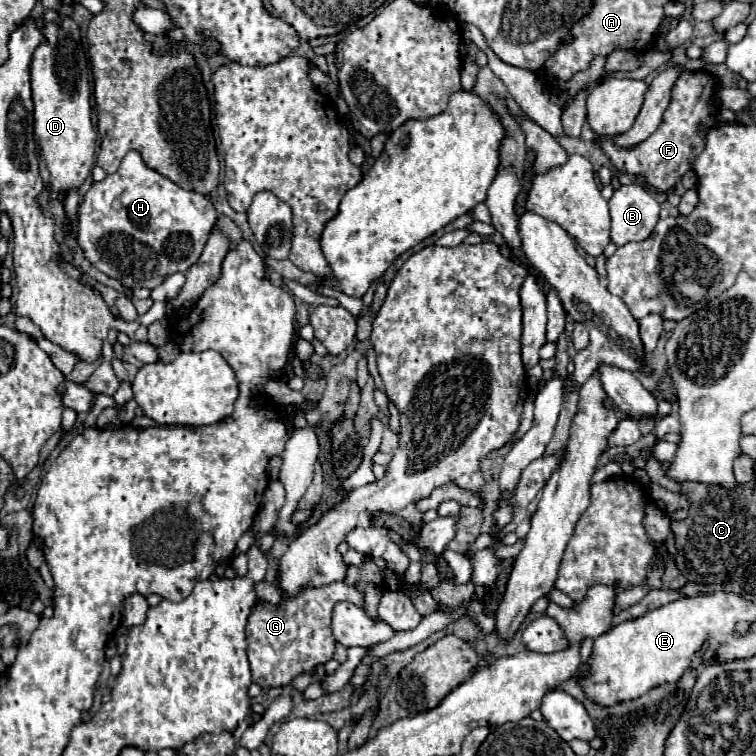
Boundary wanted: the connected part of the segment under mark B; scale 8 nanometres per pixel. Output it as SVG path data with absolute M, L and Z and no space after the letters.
M638 184L622 186L616 190L608 206L612 216L610 238L616 246L648 238L660 214L660 204L646 188Z

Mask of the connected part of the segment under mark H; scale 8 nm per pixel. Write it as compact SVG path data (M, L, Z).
M130 150L114 174L102 182L92 182L78 208L78 244L86 260L110 278L120 280L128 288L156 288L174 272L186 272L198 262L202 248L216 224L216 208L212 200L194 190L184 190L164 174L144 164L140 152Z

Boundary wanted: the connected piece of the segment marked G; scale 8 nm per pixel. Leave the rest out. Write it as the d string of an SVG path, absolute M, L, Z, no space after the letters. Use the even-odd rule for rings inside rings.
M332 582L320 588L306 586L292 598L284 596L280 606L256 602L246 624L248 660L250 668L254 670L254 682L292 682L298 674L312 670L316 664L326 664L332 658L336 644L330 628L330 616L338 600L346 600L362 608L364 594L360 594L354 584ZM260 670L266 670L266 674Z

